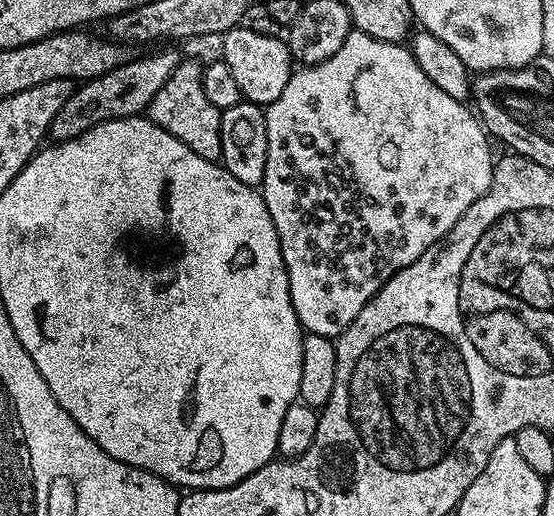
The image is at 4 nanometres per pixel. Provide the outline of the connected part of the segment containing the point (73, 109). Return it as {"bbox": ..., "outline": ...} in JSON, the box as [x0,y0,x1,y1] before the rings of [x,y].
{"bbox":[48,46,180,141],"outline":[[[166,46],[163,52],[154,52],[151,56],[135,55],[134,59],[126,60],[116,70],[108,70],[108,74],[100,74],[94,80],[87,80],[75,87],[73,94],[64,102],[60,114],[52,122],[48,136],[51,141],[71,140],[92,126],[100,126],[109,120],[119,120],[129,116],[137,116],[149,109],[152,98],[156,98],[160,86],[172,78],[172,70],[180,63],[180,56],[173,52],[173,47]]]}

